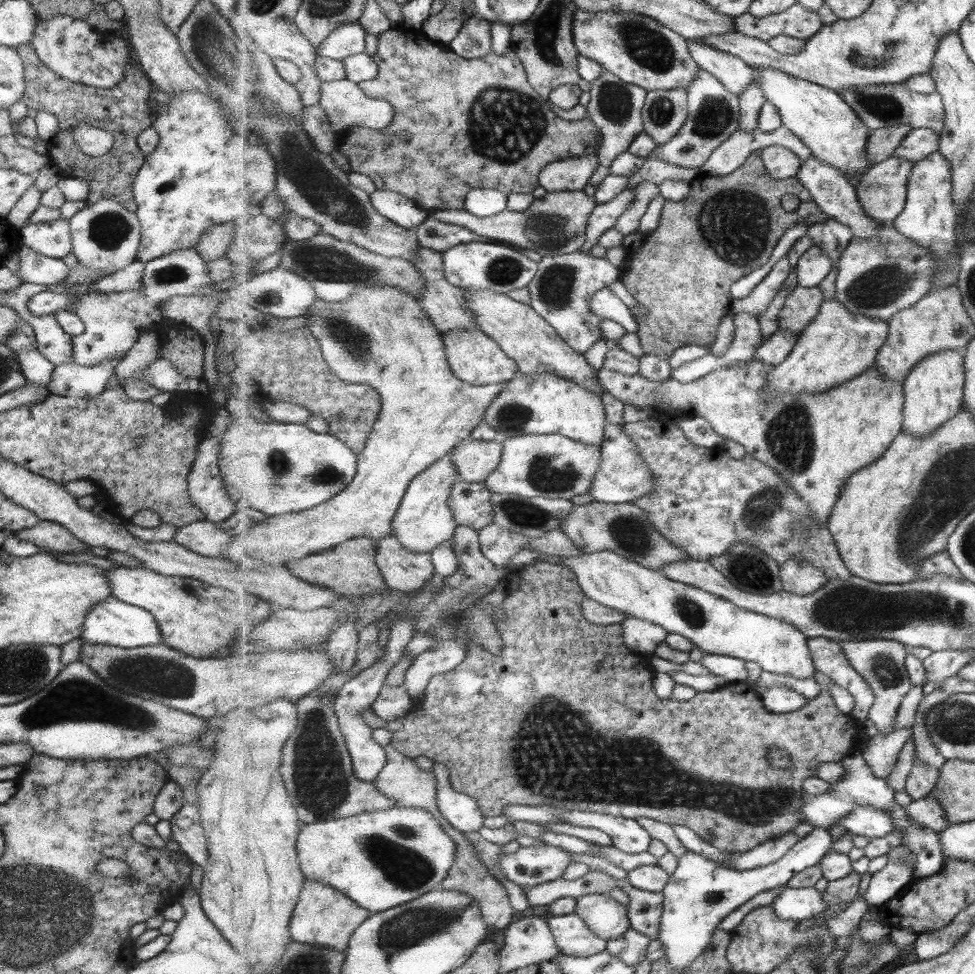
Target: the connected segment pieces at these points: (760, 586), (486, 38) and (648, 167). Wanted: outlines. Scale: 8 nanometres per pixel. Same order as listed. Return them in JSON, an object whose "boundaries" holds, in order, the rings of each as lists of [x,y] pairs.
{"boundaries":[[[[740,540],[721,558],[708,561],[717,566],[735,586],[753,594],[773,594],[784,590],[780,564],[760,548]]],[[[479,15],[467,19],[457,38],[449,43],[450,49],[468,59],[493,53],[492,23]]],[[[656,150],[649,154],[646,159],[645,166],[630,176],[627,188],[637,188],[642,182],[660,187],[666,180],[684,180],[690,183],[700,175],[699,168],[685,168],[665,162],[658,157]]]]}

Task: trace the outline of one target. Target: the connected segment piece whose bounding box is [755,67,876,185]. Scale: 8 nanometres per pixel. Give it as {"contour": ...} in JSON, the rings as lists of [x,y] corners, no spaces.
{"contour":[[[755,67],[755,69],[766,100],[779,109],[783,125],[797,135],[812,150],[813,157],[836,166],[855,185],[865,173],[874,168],[876,164],[868,158],[868,150],[866,150],[868,138],[873,134],[873,130],[865,125],[864,119],[853,110],[853,107],[838,91],[794,77],[792,74],[777,70],[775,67],[765,67],[764,69]]]}

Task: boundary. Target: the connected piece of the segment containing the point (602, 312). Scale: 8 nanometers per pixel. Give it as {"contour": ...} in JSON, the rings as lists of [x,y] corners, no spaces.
{"contour":[[[613,287],[603,288],[593,295],[591,310],[603,319],[619,322],[626,332],[639,332],[635,314],[613,291]]]}

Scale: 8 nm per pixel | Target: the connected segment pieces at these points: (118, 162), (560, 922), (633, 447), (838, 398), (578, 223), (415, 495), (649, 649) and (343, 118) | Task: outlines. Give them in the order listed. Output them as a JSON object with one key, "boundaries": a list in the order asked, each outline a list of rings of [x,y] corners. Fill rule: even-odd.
{"boundaries":[[[[30,43],[15,46],[24,70],[24,89],[22,101],[28,109],[50,112],[58,122],[58,130],[44,146],[48,148],[49,162],[58,168],[60,176],[82,178],[93,182],[93,176],[101,176],[101,184],[91,186],[89,196],[84,202],[99,202],[110,198],[118,202],[125,210],[135,212],[137,204],[133,200],[131,185],[143,164],[145,155],[139,150],[137,136],[151,127],[154,87],[130,59],[122,81],[111,88],[95,88],[79,82],[71,82],[51,72],[38,58]],[[78,122],[85,122],[89,126],[109,132],[113,136],[113,144],[107,154],[100,157],[90,157],[81,153],[73,142],[71,130]]],[[[576,912],[548,920],[555,944],[563,955],[591,957],[608,950],[608,940],[595,934]]],[[[609,423],[605,425],[605,440],[602,447],[601,467],[593,481],[590,494],[593,500],[611,502],[613,504],[633,503],[640,500],[644,494],[651,494],[656,488],[654,476],[640,453],[640,448],[626,433],[624,425]]],[[[752,360],[745,368],[722,367],[715,373],[689,384],[673,378],[662,382],[647,380],[639,374],[629,376],[607,368],[599,371],[598,378],[605,390],[625,404],[648,408],[648,410],[660,408],[665,404],[669,409],[681,412],[679,418],[704,416],[726,439],[742,444],[751,458],[771,466],[800,494],[802,499],[810,504],[812,519],[824,525],[828,522],[831,511],[842,493],[845,481],[857,470],[877,462],[888,451],[895,437],[904,430],[904,382],[886,379],[874,365],[853,380],[844,382],[840,384],[841,386],[827,390],[823,394],[803,394],[797,398],[775,396],[763,402],[761,393],[765,391],[765,385],[768,384],[771,368],[772,366],[765,362]]],[[[584,190],[549,192],[531,203],[531,208],[525,212],[504,210],[495,216],[480,217],[471,214],[467,209],[443,210],[437,209],[431,217],[441,219],[441,222],[464,226],[481,236],[495,238],[495,242],[508,242],[529,250],[533,250],[543,257],[553,257],[581,251],[588,241],[588,224],[592,212],[599,206],[594,195]]],[[[451,453],[440,459],[410,482],[398,514],[394,517],[393,536],[413,552],[430,553],[442,542],[453,539],[459,525],[449,506],[453,485],[460,481],[459,472],[451,460]]],[[[631,616],[621,626],[624,628],[624,638],[629,648],[649,658],[655,654],[662,642],[666,642],[670,633],[654,622]]],[[[347,78],[322,81],[320,105],[325,109],[333,129],[338,134],[339,147],[349,129],[354,127],[385,129],[390,126],[395,116],[395,108],[389,104],[388,100],[367,96],[357,82]]]]}

